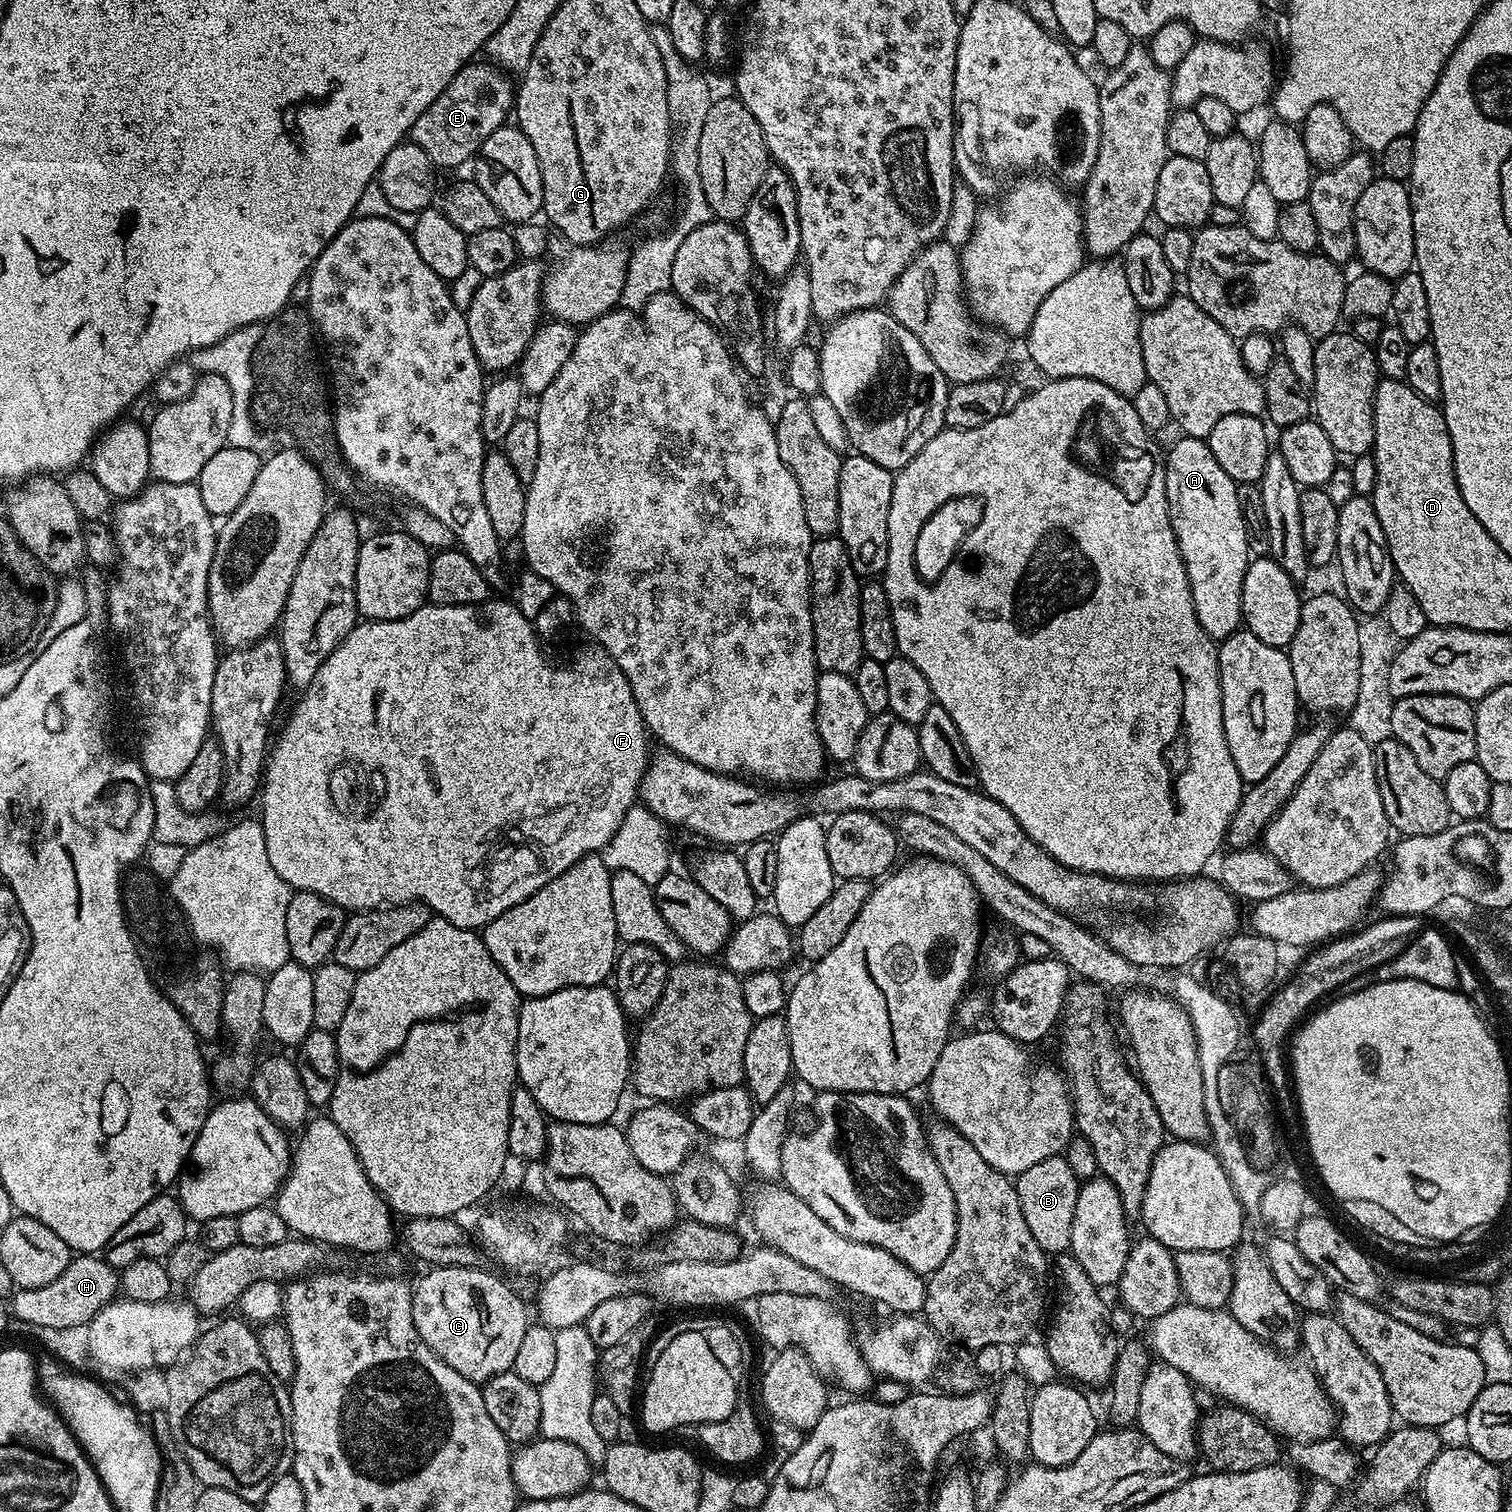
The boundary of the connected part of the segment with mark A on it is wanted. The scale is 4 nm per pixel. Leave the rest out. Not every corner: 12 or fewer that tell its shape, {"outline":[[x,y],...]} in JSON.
{"outline":[[1207,439],[1162,460],[1202,630],[1241,627],[1248,527]]}

